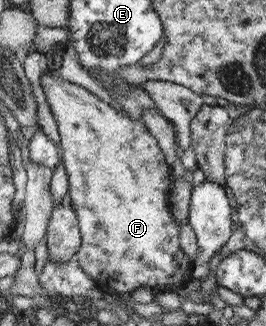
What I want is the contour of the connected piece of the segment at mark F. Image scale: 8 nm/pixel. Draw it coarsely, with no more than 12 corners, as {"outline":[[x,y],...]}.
{"outline":[[40,76],[77,217],[110,295],[178,291],[192,260],[142,123]]}

